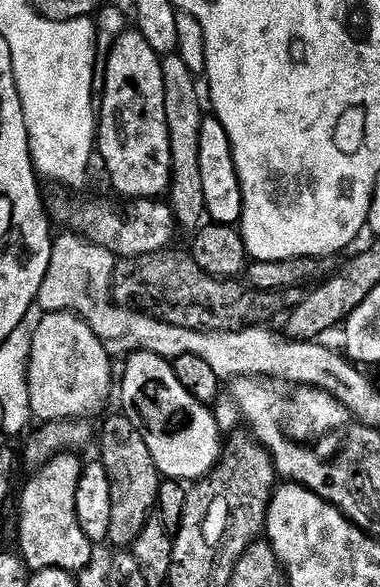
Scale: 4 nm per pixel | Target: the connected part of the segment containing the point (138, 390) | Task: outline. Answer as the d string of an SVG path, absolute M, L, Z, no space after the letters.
M135 350L125 359L126 371L121 371L122 406L124 416L144 436L144 444L148 444L148 452L152 452L152 460L156 464L159 475L163 479L179 478L187 484L194 484L207 477L215 469L216 461L220 456L220 440L218 444L218 422L214 419L207 405L195 400L180 384L173 365L160 355L150 351Z

